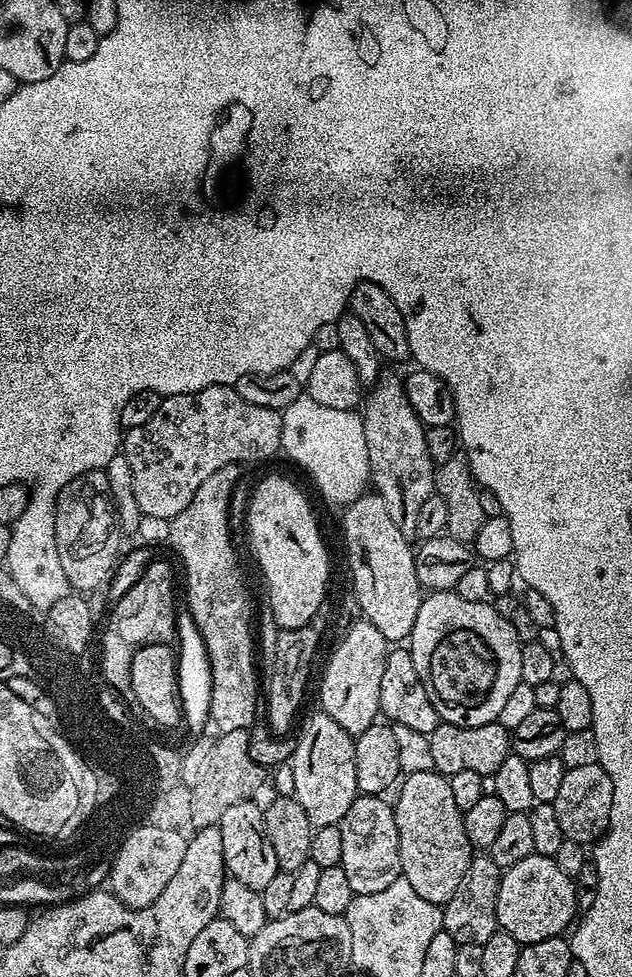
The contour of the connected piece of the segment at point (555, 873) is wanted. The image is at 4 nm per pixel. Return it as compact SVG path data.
M533 854L522 858L522 862L514 862L514 866L503 869L498 886L496 922L499 931L510 933L522 946L564 936L578 916L576 892L577 881L562 874L551 856Z

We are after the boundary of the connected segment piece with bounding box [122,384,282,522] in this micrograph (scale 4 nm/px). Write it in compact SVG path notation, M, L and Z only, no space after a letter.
M227 384L206 386L206 390L183 392L161 399L154 418L143 426L127 429L122 436L122 454L126 462L130 462L130 474L134 486L134 502L138 506L141 517L152 520L171 522L186 506L190 506L190 498L194 498L194 490L210 478L222 466L239 464L247 466L251 460L268 460L275 452L281 451L282 418L275 408L254 406L254 402L246 402L235 387Z

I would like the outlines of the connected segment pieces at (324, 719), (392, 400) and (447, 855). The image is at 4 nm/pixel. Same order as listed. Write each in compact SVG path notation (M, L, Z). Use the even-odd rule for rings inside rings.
M316 710L305 722L300 741L295 741L290 761L294 770L294 796L302 810L306 810L306 818L310 818L313 829L339 824L356 801L355 745L353 736L322 710Z
M382 372L365 397L361 416L366 434L369 479L404 536L415 537L423 502L435 493L436 465L426 445L427 427L412 408L403 379Z
M438 771L409 772L399 788L400 797L394 800L394 811L402 878L410 882L410 886L414 886L414 891L426 898L426 902L443 906L468 879L474 859L474 849L464 825L464 813L460 811L458 802L454 802L448 777Z

